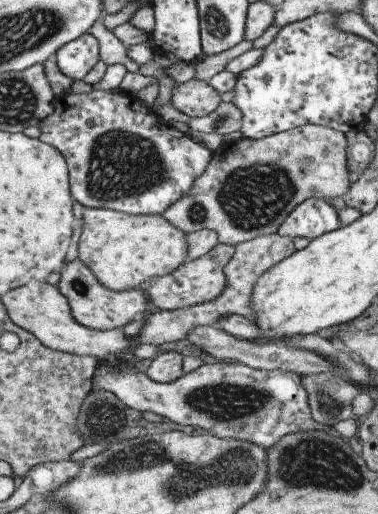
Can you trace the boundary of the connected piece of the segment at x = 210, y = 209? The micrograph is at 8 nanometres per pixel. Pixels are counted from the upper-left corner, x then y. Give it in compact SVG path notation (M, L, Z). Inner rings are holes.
M314 125L294 127L258 140L240 138L233 143L222 143L220 148L213 152L204 172L194 179L191 190L166 208L161 215L185 236L204 229L214 231L220 245L235 247L257 236L271 235L277 232L286 216L303 200L328 200L342 196L349 189L351 182L345 168L346 145L347 140L343 132Z

